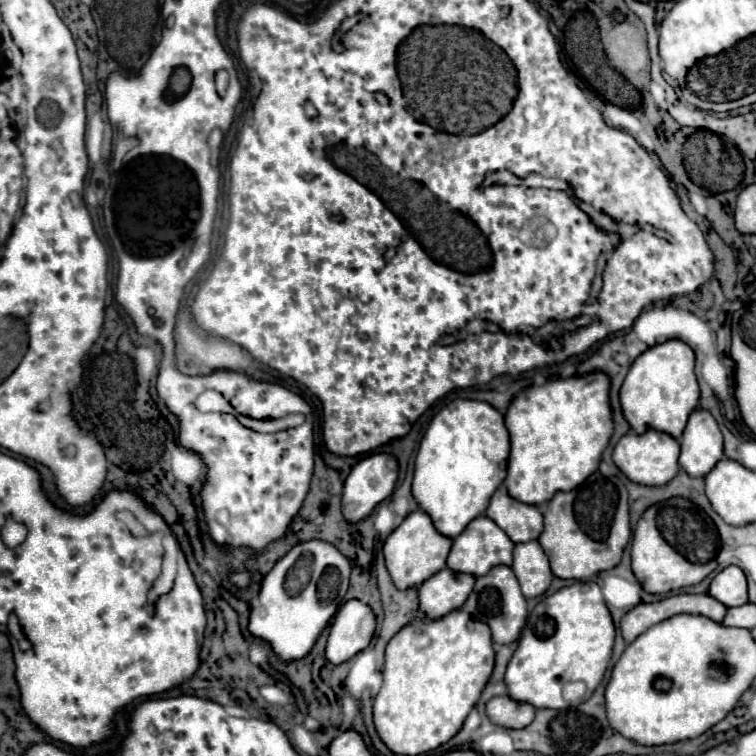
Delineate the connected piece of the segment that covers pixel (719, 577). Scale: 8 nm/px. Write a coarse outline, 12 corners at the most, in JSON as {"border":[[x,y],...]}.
{"border":[[731,565],[711,581],[709,595],[725,607],[747,603],[745,573]]}

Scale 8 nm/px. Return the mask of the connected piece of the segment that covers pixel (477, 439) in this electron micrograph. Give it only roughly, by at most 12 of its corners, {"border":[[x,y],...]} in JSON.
{"border":[[455,399],[415,457],[413,497],[455,539],[507,475],[489,403]]}

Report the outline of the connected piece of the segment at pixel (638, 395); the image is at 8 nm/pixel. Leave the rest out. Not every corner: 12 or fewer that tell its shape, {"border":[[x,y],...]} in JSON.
{"border":[[679,339],[635,359],[619,391],[635,433],[681,437],[699,405]]}

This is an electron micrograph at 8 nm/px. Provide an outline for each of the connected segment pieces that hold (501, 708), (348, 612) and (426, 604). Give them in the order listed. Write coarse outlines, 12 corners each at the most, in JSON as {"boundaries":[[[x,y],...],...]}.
{"boundaries":[[[493,697],[487,703],[491,723],[523,729],[535,717],[535,707]],[[351,599],[331,623],[325,647],[339,665],[363,651],[375,633],[369,605]],[[443,569],[417,589],[427,619],[463,607],[473,575]]]}

